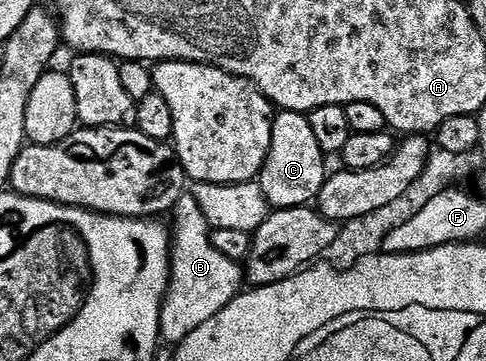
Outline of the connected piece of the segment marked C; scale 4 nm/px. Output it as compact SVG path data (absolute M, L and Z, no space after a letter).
M281 110L274 117L271 148L259 175L263 196L267 196L270 207L286 210L316 203L327 177L325 162L327 155L319 148L319 140L315 140L308 117L294 110Z

